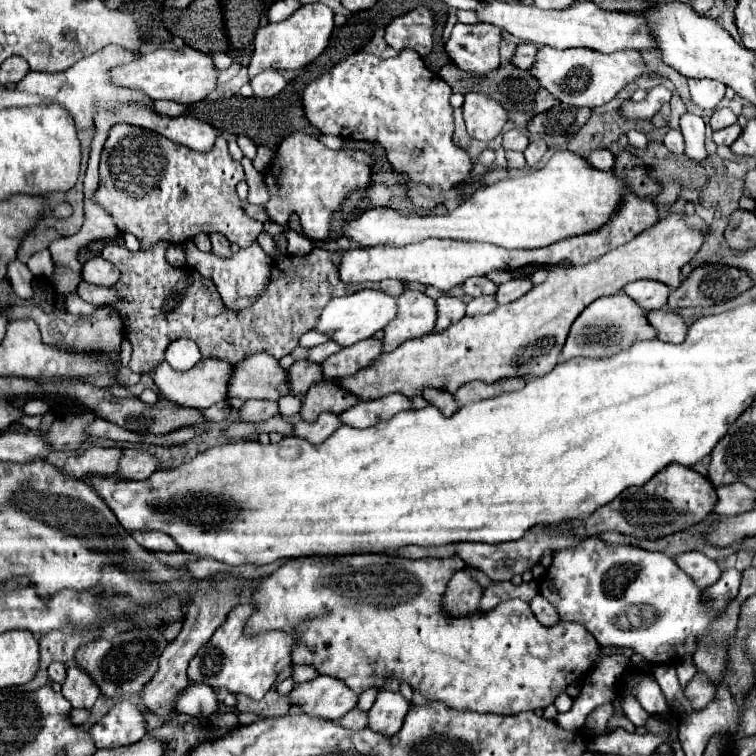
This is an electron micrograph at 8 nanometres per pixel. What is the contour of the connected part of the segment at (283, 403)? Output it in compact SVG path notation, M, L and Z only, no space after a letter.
M284 396L280 398L280 414L282 416L296 416L300 412L300 398L298 396Z

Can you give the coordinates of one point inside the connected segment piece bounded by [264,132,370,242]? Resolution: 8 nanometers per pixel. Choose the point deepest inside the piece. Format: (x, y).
(305, 178)

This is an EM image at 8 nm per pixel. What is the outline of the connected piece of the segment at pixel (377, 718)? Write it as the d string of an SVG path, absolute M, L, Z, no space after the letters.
M382 690L374 706L368 710L368 728L386 736L394 736L402 728L408 708L410 702L406 702L400 692Z

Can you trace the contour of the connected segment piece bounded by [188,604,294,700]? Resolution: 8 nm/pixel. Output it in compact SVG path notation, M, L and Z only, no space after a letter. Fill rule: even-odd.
M250 604L236 606L226 622L214 632L214 636L198 650L190 660L188 680L190 684L208 684L212 688L224 688L232 694L246 694L252 700L260 700L274 684L274 678L280 670L290 666L290 652L294 638L286 632L262 632L250 636L244 632L244 624L250 618L254 608Z

